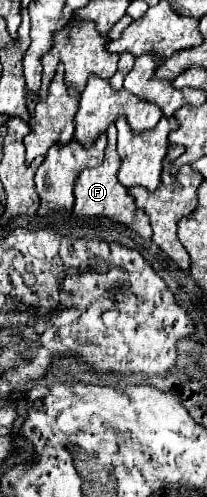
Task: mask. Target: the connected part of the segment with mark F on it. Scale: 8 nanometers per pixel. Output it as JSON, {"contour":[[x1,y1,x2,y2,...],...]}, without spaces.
{"contour":[[109,125,107,129,107,147,105,147,105,159,99,167,93,167,93,169,83,169,77,177,77,183,75,183,75,207,73,211,79,215,79,217,95,217,95,215,105,215,117,223,125,223,127,227,131,227,133,231,137,231,141,237,145,239,151,239,151,225,149,225,149,217,137,209,135,205,135,199,129,195,129,191,119,185,119,179,117,179,117,171,119,171,119,165,121,165,121,157,117,153,117,129,115,125]]}

